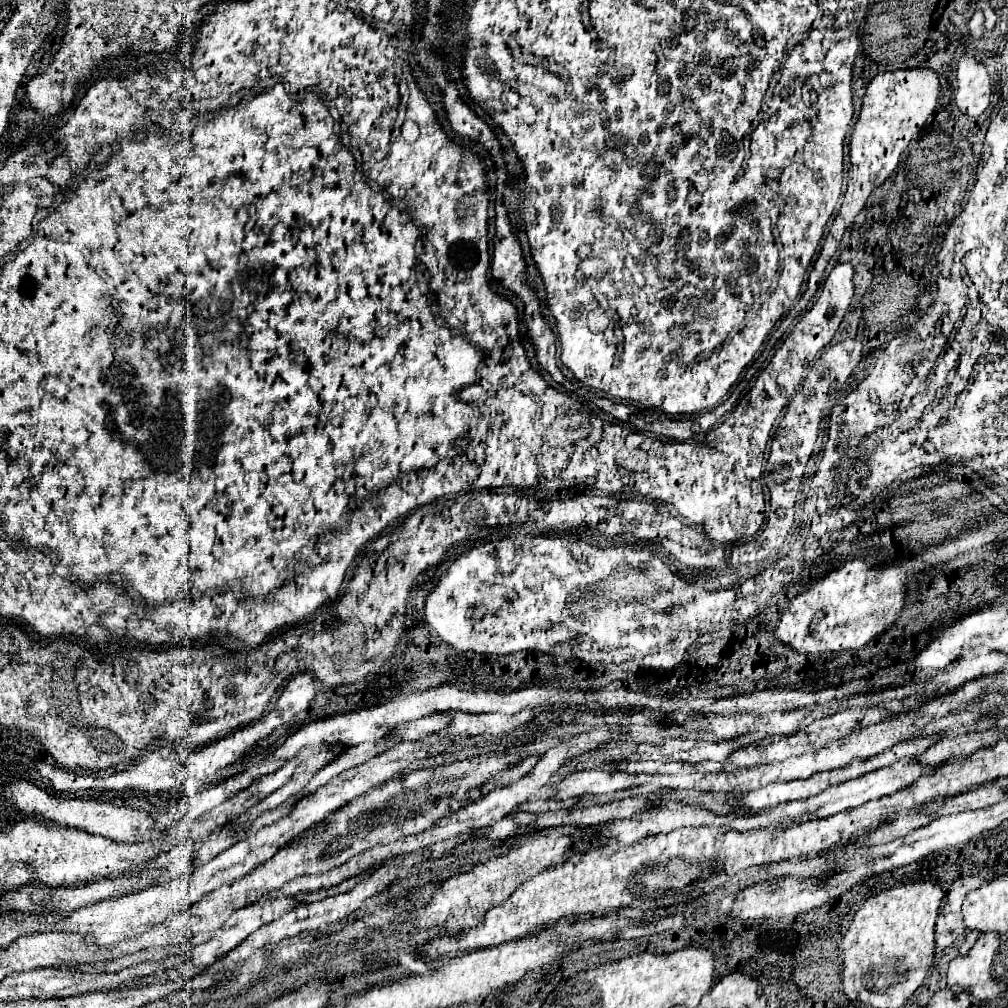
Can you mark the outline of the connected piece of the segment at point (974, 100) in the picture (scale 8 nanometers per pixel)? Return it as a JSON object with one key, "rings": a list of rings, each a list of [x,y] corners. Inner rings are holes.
{"rings":[[[960,59],[956,65],[954,101],[960,111],[984,111],[988,108],[988,73],[976,59]]]}

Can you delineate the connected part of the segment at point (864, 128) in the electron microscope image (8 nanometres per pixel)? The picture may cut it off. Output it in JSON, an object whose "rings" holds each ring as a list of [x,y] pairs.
{"rings":[[[932,69],[886,71],[886,73],[878,73],[868,83],[866,93],[862,97],[862,109],[860,109],[858,121],[850,135],[850,169],[848,169],[848,187],[846,187],[846,201],[844,201],[846,205],[856,195],[866,195],[864,199],[868,199],[868,195],[894,173],[902,151],[920,133],[926,119],[934,113],[938,105],[938,95],[940,95],[940,81],[938,81],[938,73]]]}

